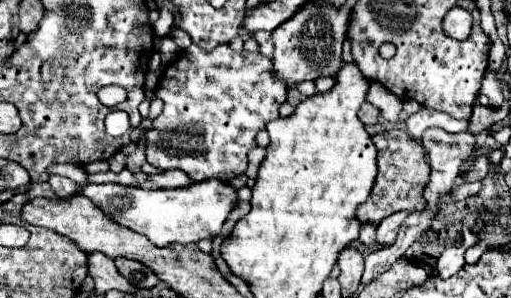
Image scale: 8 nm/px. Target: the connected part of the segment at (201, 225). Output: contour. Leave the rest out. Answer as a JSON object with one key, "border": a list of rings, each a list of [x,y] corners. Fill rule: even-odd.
{"border":[[[205,179],[191,187],[181,189],[145,189],[145,187],[127,187],[119,183],[103,183],[103,185],[87,185],[81,191],[89,195],[89,199],[119,225],[129,227],[137,233],[143,233],[153,245],[167,247],[171,243],[197,243],[201,239],[215,239],[221,233],[221,227],[235,205],[235,189],[231,189],[225,181]],[[127,195],[131,201],[129,209],[115,209],[111,203],[115,197]]]}

